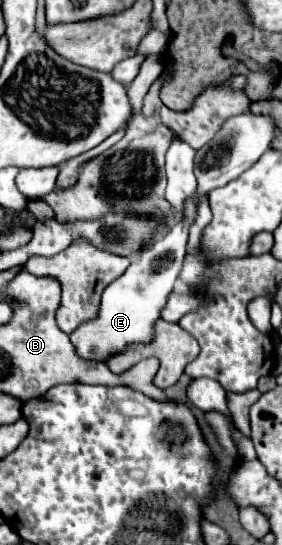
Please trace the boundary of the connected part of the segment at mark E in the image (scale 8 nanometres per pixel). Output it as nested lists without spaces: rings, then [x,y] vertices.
[[[189,222],[173,224],[169,234],[157,240],[151,248],[133,258],[123,276],[113,280],[101,296],[97,318],[83,322],[71,332],[71,342],[77,356],[87,362],[107,362],[109,358],[123,354],[131,344],[153,342],[155,322],[161,318],[161,310],[167,304],[167,296],[173,292],[175,280],[181,274],[185,260],[185,244],[189,236]]]

